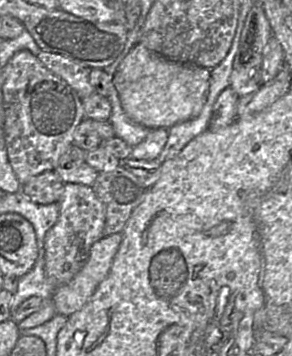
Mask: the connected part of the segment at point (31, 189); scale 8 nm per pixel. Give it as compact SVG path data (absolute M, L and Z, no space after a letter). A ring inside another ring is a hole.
M54 171L32 177L21 187L21 192L32 202L42 205L58 203L65 183Z

